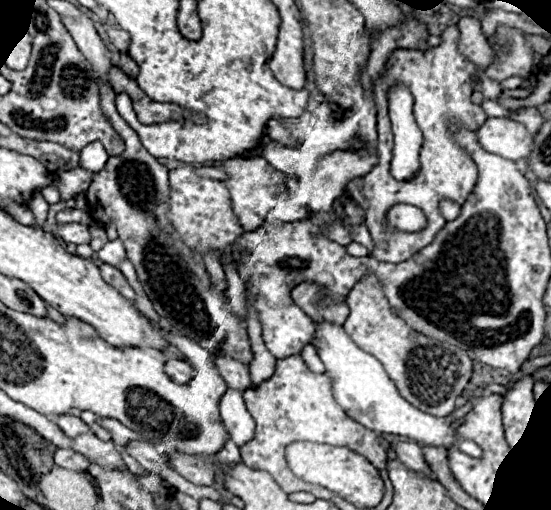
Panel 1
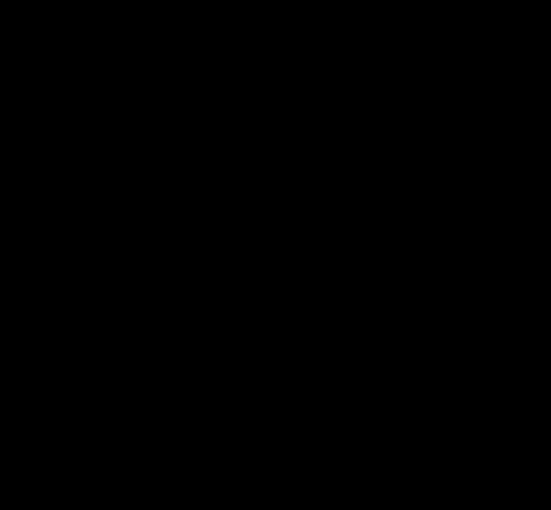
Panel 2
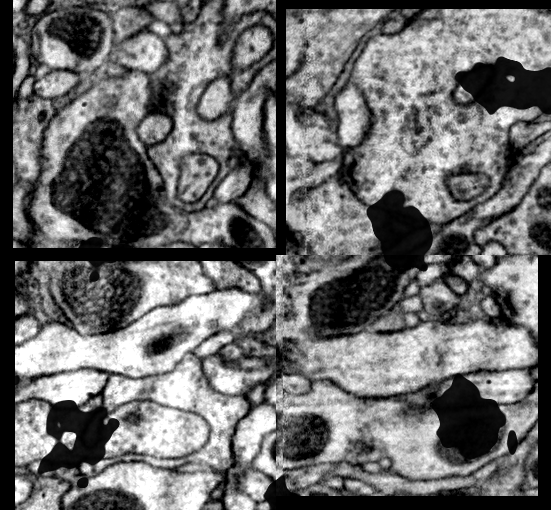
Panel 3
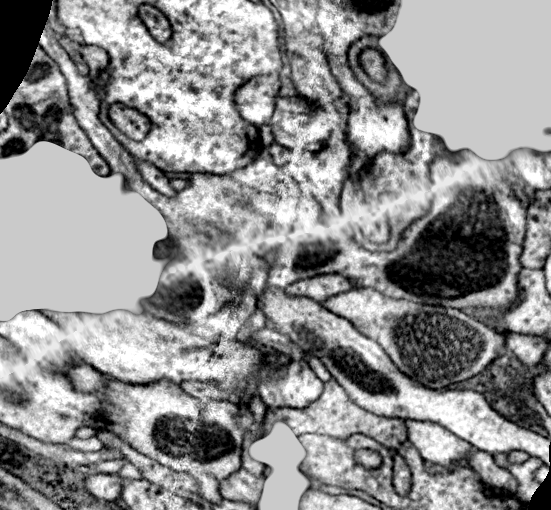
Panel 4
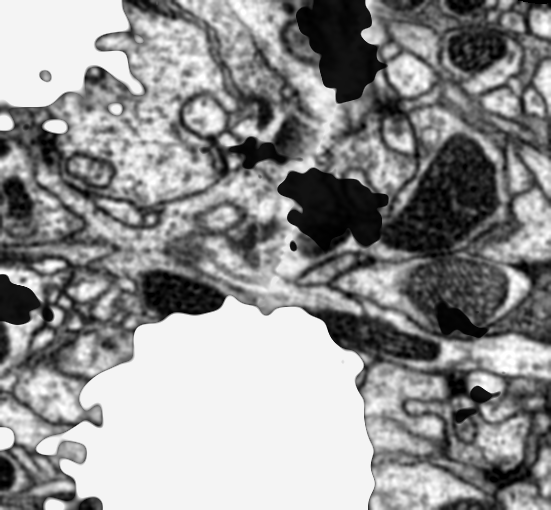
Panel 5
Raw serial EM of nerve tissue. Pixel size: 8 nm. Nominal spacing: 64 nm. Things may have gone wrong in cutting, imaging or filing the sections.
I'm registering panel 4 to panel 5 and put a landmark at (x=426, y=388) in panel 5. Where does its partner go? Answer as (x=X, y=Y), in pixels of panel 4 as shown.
(x=376, y=424)

